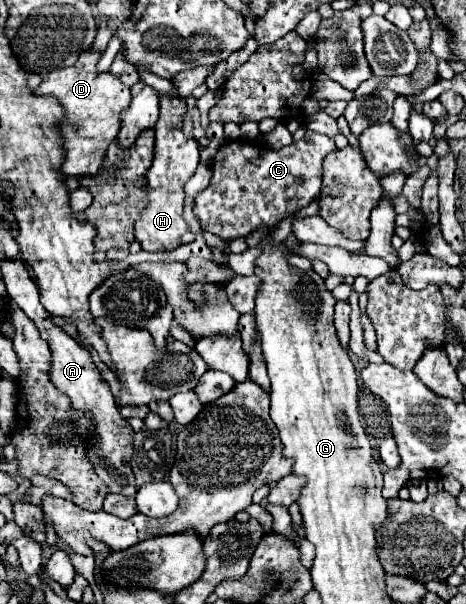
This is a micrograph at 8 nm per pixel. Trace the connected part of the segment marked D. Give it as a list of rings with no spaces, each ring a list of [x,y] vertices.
[[[87,50],[79,56],[77,64],[45,74],[43,82],[33,90],[35,96],[57,98],[65,110],[65,118],[63,122],[59,122],[59,136],[65,148],[61,172],[65,176],[83,176],[99,172],[105,150],[121,128],[121,108],[127,108],[131,102],[131,92],[127,86],[123,86],[109,72],[97,74],[95,64],[99,58],[101,54],[93,54],[91,50]]]

